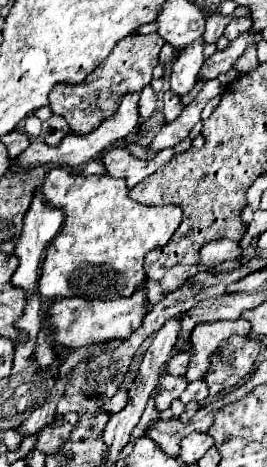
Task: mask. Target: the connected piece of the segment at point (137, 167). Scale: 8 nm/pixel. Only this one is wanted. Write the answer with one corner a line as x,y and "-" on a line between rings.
114,147
114,149
106,151
100,161
104,163
104,173
106,175
110,175
110,177
124,177
128,187
132,189
140,181
144,181
150,173
154,173
158,167
168,163
172,159
172,155
174,155
174,149
164,149
154,159
144,161
144,159
132,157
132,153
128,149

